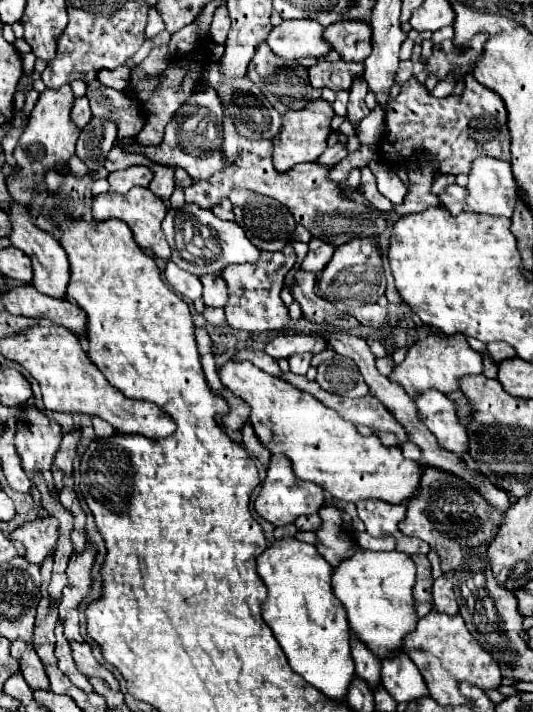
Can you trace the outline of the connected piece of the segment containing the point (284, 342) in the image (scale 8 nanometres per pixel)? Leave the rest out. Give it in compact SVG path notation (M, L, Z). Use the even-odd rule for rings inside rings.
M277 334L271 342L265 344L265 352L273 358L289 358L295 352L321 352L325 348L325 340L317 336L293 336L293 334Z

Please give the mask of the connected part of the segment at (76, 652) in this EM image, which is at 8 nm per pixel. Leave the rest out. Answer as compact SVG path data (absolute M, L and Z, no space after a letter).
M71 642L71 650L73 650L73 660L75 660L75 664L77 664L77 670L79 670L83 676L87 676L87 678L91 678L91 676L105 678L105 680L111 684L111 688L119 690L119 682L115 680L115 676L113 676L105 666L101 666L101 664L93 658L93 650L91 650L91 646L89 646L87 642L85 642L85 644L81 644L81 642Z

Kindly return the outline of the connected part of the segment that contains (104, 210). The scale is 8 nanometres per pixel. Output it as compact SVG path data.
M131 188L127 194L105 192L105 194L93 196L93 218L95 218L95 220L105 222L105 220L109 220L109 218L117 218L117 220L127 222L129 228L133 230L135 242L137 242L143 250L147 250L147 252L151 252L151 254L155 254L155 256L159 256L159 258L169 260L169 258L171 258L171 248L169 248L169 244L167 244L167 240L165 240L165 234L163 234L163 230L161 230L161 222L163 222L165 214L167 214L165 202L163 202L161 198L157 198L157 196L155 196L151 190L147 190L147 188Z

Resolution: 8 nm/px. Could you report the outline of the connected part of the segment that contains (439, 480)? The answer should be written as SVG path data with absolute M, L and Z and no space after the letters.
M433 466L423 468L419 490L406 507L407 516L401 520L399 530L405 536L425 540L439 554L443 572L459 568L483 542L491 542L507 516L507 512L487 502L469 482Z

